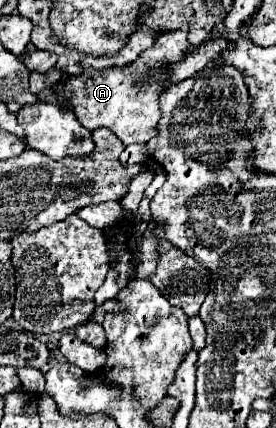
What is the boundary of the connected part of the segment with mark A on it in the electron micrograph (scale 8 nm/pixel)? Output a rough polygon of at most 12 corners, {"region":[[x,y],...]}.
{"region":[[186,28],[130,66],[88,70],[56,88],[88,130],[122,144],[156,136],[162,88],[136,80],[178,62]]}

